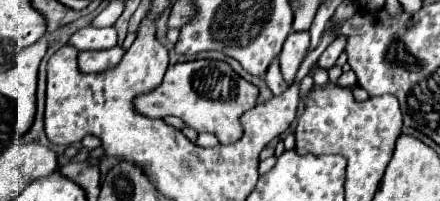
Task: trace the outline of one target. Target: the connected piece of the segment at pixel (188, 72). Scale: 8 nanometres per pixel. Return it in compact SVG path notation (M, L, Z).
M198 59L198 61L172 63L156 89L136 97L134 109L136 113L152 119L164 119L166 115L176 115L184 119L192 129L208 131L216 135L222 145L230 145L242 137L244 129L240 117L248 109L252 109L256 101L258 101L258 87L242 79L238 73L234 73L228 63Z

